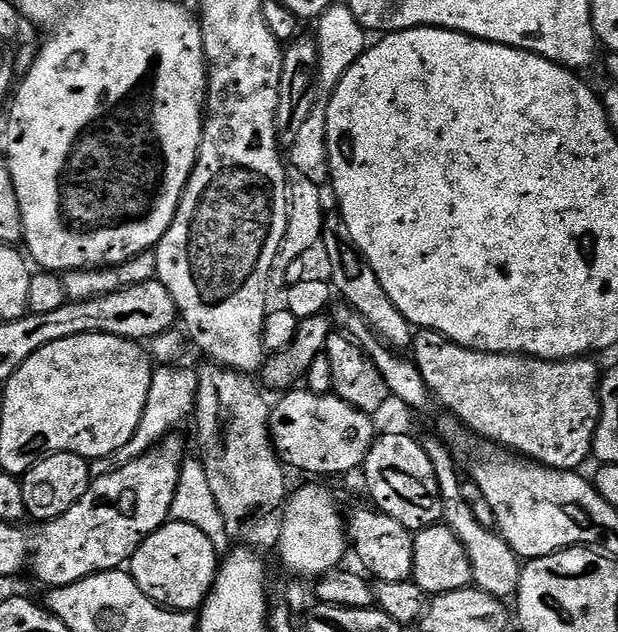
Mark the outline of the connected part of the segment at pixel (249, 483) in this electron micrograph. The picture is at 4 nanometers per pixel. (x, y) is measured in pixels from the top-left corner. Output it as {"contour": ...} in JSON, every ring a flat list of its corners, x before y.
{"contour":[[204,362,204,365,196,368,196,377,198,394,194,421,196,420,196,440,200,443,198,459,206,470,210,494,214,494,214,502,218,502,222,522,226,522,229,537,236,539,237,536,241,545,251,546,256,550,268,548,271,544,273,547,278,540,276,515,283,509,290,495,290,487,288,488,289,473,276,453,276,447,272,445,272,435,268,429,272,413,269,401,264,401,264,396,260,393,261,385,256,385,251,375,222,368,219,364]]}

